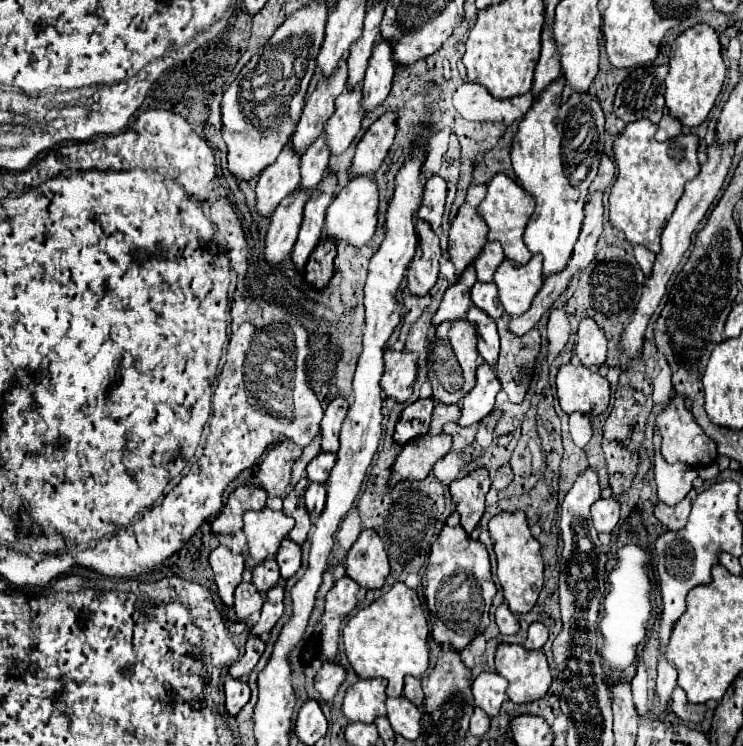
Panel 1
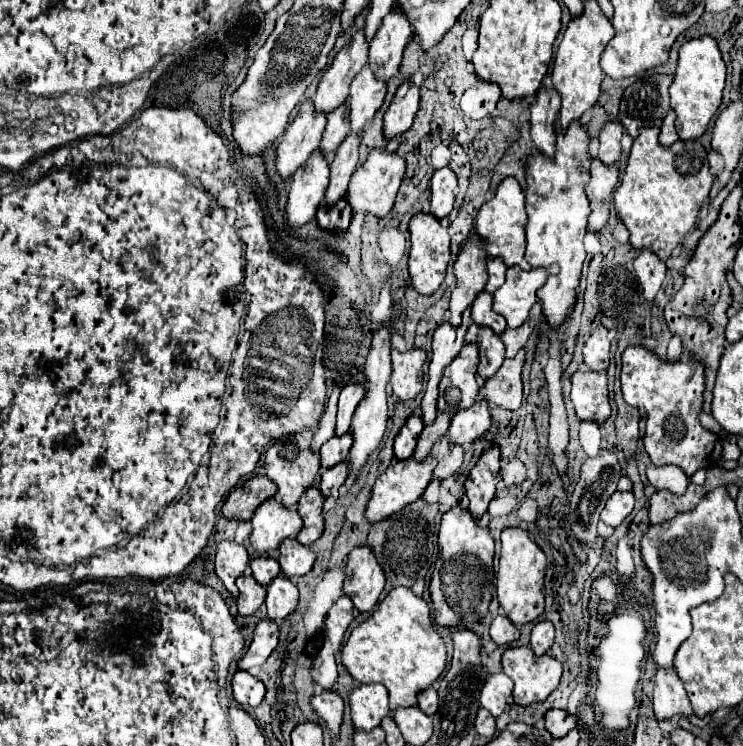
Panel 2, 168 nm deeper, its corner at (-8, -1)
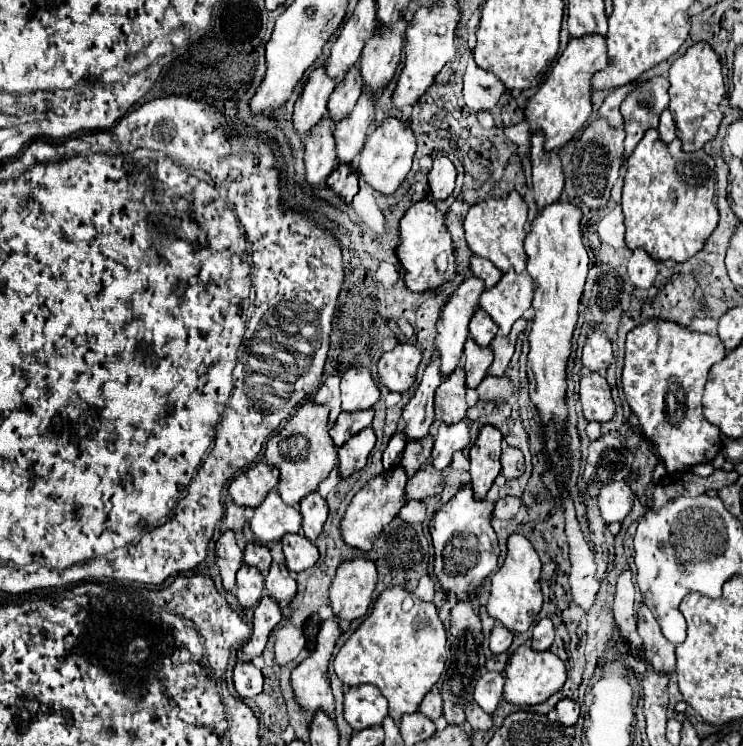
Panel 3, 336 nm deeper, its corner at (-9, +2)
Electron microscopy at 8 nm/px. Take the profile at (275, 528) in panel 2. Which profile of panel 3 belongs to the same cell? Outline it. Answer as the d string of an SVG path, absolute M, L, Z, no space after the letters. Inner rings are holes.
M277 489L269 491L263 503L255 507L255 515L251 519L251 531L263 545L279 541L287 533L299 533L299 529L301 529L299 509L285 505Z

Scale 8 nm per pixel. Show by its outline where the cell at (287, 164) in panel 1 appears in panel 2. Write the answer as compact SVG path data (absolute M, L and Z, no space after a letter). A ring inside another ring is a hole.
M304 106L290 122L284 138L276 148L276 174L286 182L298 168L320 148L320 138L326 126L324 114L314 114L312 106Z

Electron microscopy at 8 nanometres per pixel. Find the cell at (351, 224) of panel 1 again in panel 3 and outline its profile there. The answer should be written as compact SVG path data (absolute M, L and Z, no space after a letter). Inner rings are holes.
M395 117L385 119L381 125L377 125L365 141L365 147L359 153L359 161L357 161L357 169L359 169L359 179L369 183L373 189L377 189L383 195L391 195L405 179L405 175L411 169L411 161L413 161L413 153L417 149L417 141L415 135L411 131L409 125L401 123Z

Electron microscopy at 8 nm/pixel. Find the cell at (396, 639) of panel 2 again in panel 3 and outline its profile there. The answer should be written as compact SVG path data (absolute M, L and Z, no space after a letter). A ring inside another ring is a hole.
M391 587L377 597L371 613L345 641L335 655L333 667L337 677L349 687L363 683L379 687L389 701L389 715L399 725L401 717L415 713L421 699L439 681L449 653L445 641L445 627L435 605L419 601L419 597L403 587Z

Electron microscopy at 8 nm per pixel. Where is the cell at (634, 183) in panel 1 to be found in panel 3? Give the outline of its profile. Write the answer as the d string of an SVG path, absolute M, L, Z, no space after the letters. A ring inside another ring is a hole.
M649 129L645 137L635 147L633 155L627 159L627 173L623 185L623 217L625 217L625 243L631 251L645 249L655 261L675 261L683 263L695 253L699 253L713 233L719 221L717 207L713 203L715 197L715 161L705 151L685 153L681 151L681 141L675 139L673 143L663 143L655 129Z

